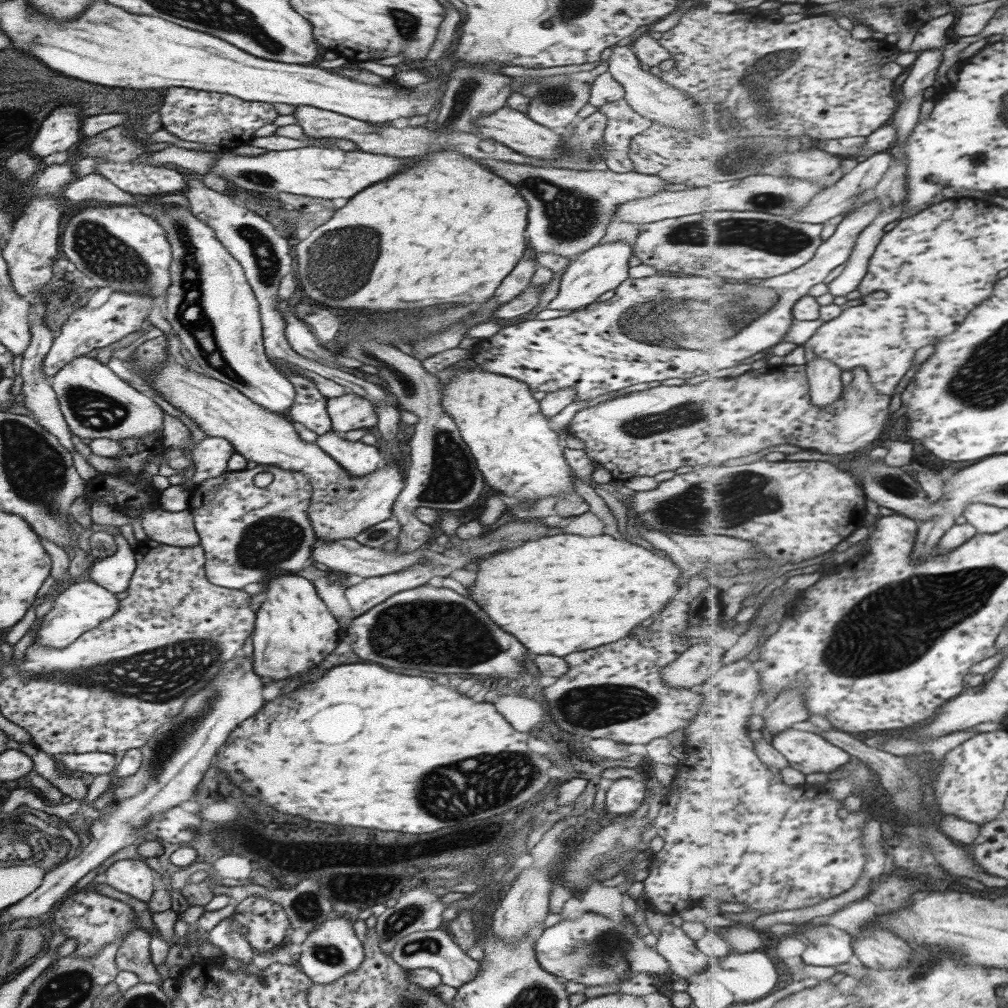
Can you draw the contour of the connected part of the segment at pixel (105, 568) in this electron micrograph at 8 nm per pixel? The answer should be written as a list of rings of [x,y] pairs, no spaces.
[[[121,535],[113,537],[116,542],[115,552],[96,559],[88,568],[88,577],[105,590],[116,593],[128,587],[136,562],[134,551],[127,545],[128,542]]]

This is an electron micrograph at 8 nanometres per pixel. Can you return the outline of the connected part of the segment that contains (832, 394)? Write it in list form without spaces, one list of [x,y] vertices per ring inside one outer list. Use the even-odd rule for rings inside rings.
[[[815,357],[808,362],[808,377],[811,387],[811,402],[819,408],[829,408],[843,398],[845,392],[841,380],[841,368],[827,360]]]

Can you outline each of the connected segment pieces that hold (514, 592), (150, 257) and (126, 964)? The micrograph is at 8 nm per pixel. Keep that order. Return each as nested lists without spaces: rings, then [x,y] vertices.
[[[557,534],[557,536],[545,536],[545,538],[539,538],[539,540],[529,540],[517,548],[511,548],[511,550],[505,550],[505,552],[499,552],[499,554],[493,554],[489,556],[487,560],[481,560],[479,564],[476,564],[475,568],[475,580],[473,584],[469,586],[469,592],[471,592],[471,600],[501,628],[505,630],[507,634],[515,636],[529,652],[537,652],[537,654],[551,654],[551,656],[558,656],[563,658],[565,654],[571,654],[571,652],[579,652],[579,650],[587,650],[587,648],[595,648],[595,646],[601,646],[601,644],[607,644],[607,642],[615,642],[623,636],[627,636],[631,632],[631,628],[635,628],[641,620],[649,618],[651,614],[659,612],[661,606],[665,602],[671,600],[671,596],[677,592],[677,576],[679,576],[679,568],[675,564],[671,564],[669,560],[663,560],[659,556],[655,556],[651,550],[645,550],[641,546],[633,546],[633,544],[627,544],[627,542],[621,542],[621,540],[615,540],[615,538],[609,538],[609,536],[575,536],[575,534]]]
[[[105,205],[83,208],[73,214],[61,232],[61,252],[94,286],[113,291],[145,293],[158,302],[166,294],[172,256],[163,229],[135,205]]]
[[[135,928],[124,934],[117,948],[114,964],[118,970],[127,970],[138,976],[141,983],[161,985],[162,979],[150,960],[151,934],[141,928]]]

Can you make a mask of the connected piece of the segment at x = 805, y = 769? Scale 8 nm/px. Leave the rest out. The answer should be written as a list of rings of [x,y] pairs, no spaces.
[[[789,729],[773,736],[772,743],[803,774],[832,773],[854,760],[852,754],[835,746],[814,731]]]

